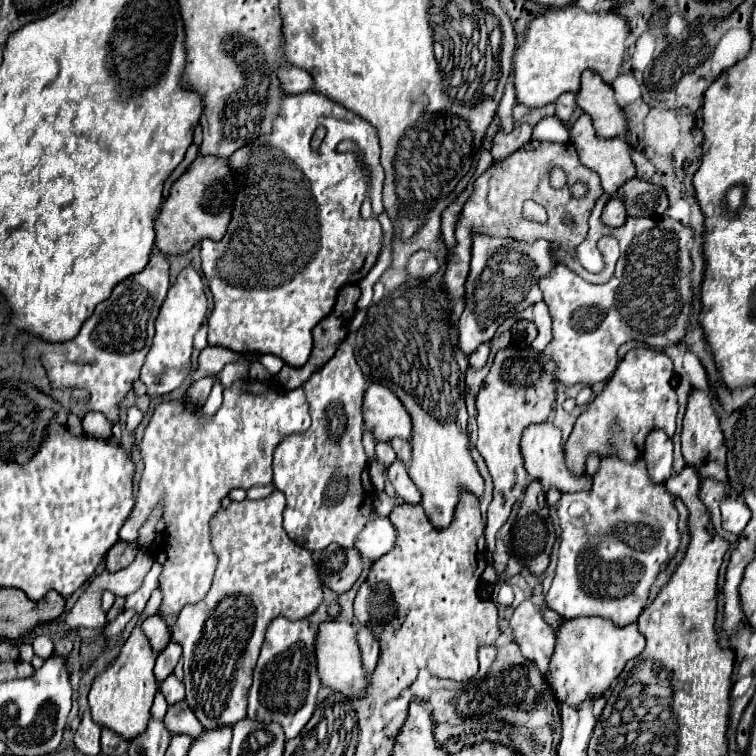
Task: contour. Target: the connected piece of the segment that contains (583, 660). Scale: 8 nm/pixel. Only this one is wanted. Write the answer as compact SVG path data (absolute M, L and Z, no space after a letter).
M597 616L563 620L561 630L557 632L557 646L551 660L551 672L547 676L547 684L553 692L557 692L559 700L575 708L585 698L593 694L603 694L611 686L611 682L621 674L623 666L631 658L639 656L643 648L645 638L637 630L635 622L617 628L609 620Z

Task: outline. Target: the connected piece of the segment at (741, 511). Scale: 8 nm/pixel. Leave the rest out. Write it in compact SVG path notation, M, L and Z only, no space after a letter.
M723 498L721 502L721 514L723 514L723 528L733 534L741 534L747 522L751 520L751 510L745 506L741 498Z

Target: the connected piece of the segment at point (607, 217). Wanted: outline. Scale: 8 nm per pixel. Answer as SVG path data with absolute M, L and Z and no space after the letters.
M613 196L613 198L605 204L603 214L601 214L601 220L603 220L607 226L617 228L617 226L621 226L621 224L625 222L625 218L627 218L627 214L625 214L623 202L621 202L617 196Z

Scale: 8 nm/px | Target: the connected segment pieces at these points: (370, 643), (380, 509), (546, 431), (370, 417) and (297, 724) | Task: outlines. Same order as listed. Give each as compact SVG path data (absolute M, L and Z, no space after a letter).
M361 626L359 634L357 634L357 642L361 646L363 666L365 666L367 674L371 674L375 670L377 656L379 656L379 638L377 638L377 634L369 626Z
M379 492L377 498L375 498L375 502L373 502L373 508L375 508L377 516L389 516L391 508L402 503L403 500L400 497L391 497L387 496L385 492Z
M543 422L543 424L533 424L523 432L523 440L521 440L521 452L523 452L523 460L525 460L525 470L529 474L529 478L537 478L541 480L543 488L549 490L551 486L555 486L561 492L575 492L575 490L587 490L591 488L591 478L587 476L575 476L571 474L571 470L567 468L565 462L565 452L561 448L561 430L557 426L553 426L551 422Z
M371 384L363 402L365 428L371 430L377 442L389 442L391 438L411 438L411 418L399 398L379 384Z
M277 616L271 622L253 672L253 684L247 692L247 718L265 724L277 722L283 728L285 738L295 738L301 732L315 710L315 698L321 688L315 640L317 632L311 628L307 618L289 620L285 616Z

